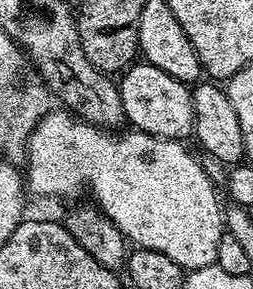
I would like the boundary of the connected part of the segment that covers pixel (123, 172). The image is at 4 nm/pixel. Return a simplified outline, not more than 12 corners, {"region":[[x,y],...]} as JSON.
{"region":[[50,110],[26,188],[84,184],[125,241],[216,263],[217,185],[178,140]]}

